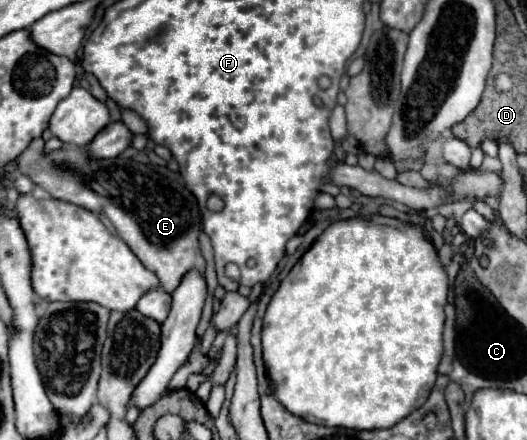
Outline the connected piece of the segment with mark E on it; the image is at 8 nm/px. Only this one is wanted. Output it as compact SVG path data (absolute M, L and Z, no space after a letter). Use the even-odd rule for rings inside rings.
M34 139L16 159L18 171L28 175L56 199L74 203L88 211L106 213L118 235L128 243L144 267L158 275L166 293L174 293L190 269L204 275L206 261L198 245L200 209L180 177L162 177L148 165L124 157L114 161L92 159L86 151L70 145L64 145L52 155L42 155L42 149L44 139Z

